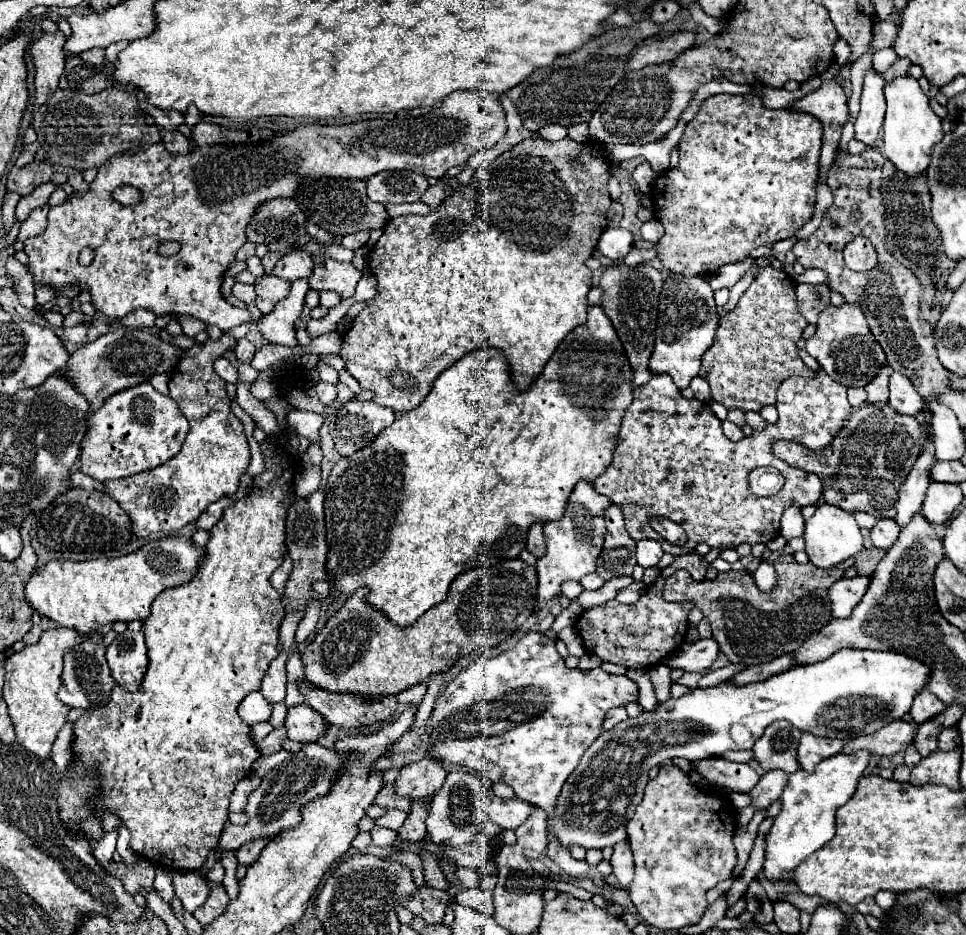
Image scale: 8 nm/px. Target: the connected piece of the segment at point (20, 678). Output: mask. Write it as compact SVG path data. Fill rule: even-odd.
M58 627L44 631L44 637L40 637L38 643L26 645L20 653L14 653L6 661L6 683L4 683L4 701L8 705L10 719L16 727L16 741L24 745L30 753L46 759L50 757L52 743L56 739L56 733L66 723L68 707L58 701L56 693L62 685L62 657L76 645L88 639L86 635L80 635L74 629Z

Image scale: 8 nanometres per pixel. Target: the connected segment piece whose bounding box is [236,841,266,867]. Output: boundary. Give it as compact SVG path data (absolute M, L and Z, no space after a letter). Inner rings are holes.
M256 841L256 843L248 843L248 845L244 845L242 849L238 849L236 851L236 859L238 859L238 865L250 865L250 863L254 863L256 861L256 857L260 855L260 851L264 849L266 845L264 845L264 841Z

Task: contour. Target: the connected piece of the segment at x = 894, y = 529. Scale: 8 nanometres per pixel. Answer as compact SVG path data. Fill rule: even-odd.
M878 519L878 523L870 531L872 543L878 549L890 549L892 543L896 543L898 535L900 535L900 527L894 519Z

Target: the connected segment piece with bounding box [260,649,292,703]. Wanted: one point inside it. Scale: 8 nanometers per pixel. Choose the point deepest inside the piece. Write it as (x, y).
(273, 687)

